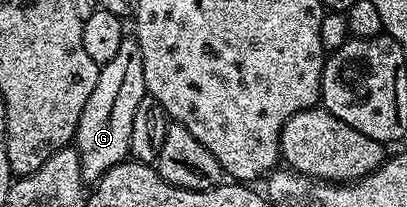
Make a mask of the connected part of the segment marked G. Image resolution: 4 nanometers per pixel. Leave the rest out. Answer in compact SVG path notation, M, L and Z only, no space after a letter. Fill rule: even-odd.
M126 38L122 46L118 46L118 54L100 65L98 86L94 86L94 94L86 101L76 127L74 147L80 156L82 178L86 182L100 180L106 170L129 159L130 126L134 122L134 110L138 110L138 102L142 102L145 94L140 44L135 38Z

